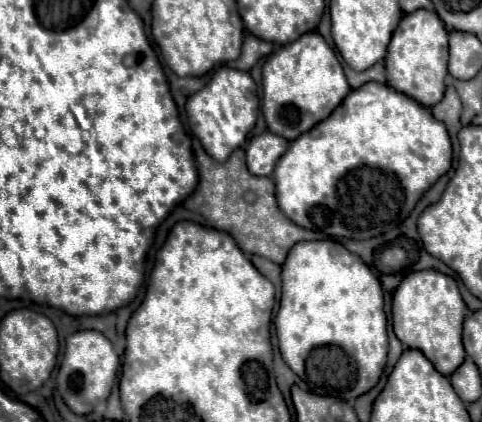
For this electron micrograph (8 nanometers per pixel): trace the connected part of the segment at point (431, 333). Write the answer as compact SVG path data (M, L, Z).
M415 271L409 273L397 291L393 293L393 331L397 339L411 349L423 351L423 355L443 375L451 375L459 363L465 361L461 325L465 319L465 303L459 295L455 279L439 271Z

